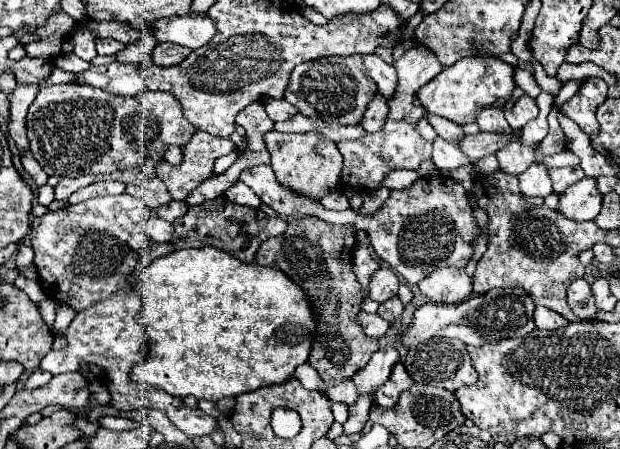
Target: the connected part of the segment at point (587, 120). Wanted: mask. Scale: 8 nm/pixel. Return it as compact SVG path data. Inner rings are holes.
M588 78L586 84L578 90L576 96L572 96L566 104L562 104L560 112L574 120L584 134L594 138L598 134L598 120L596 120L596 108L604 100L604 80L602 78Z

